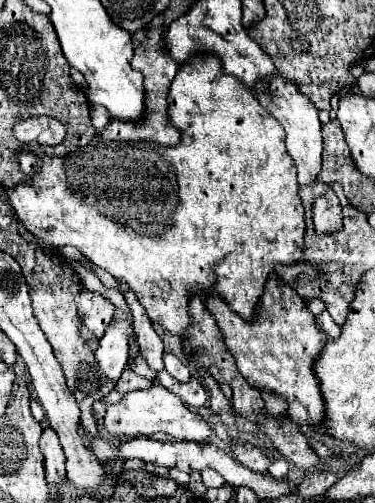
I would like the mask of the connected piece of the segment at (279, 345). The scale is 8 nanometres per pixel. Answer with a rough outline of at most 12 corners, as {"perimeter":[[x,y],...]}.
{"perimeter":[[275,272],[243,320],[207,294],[245,380],[321,424],[315,356],[327,338]]}

